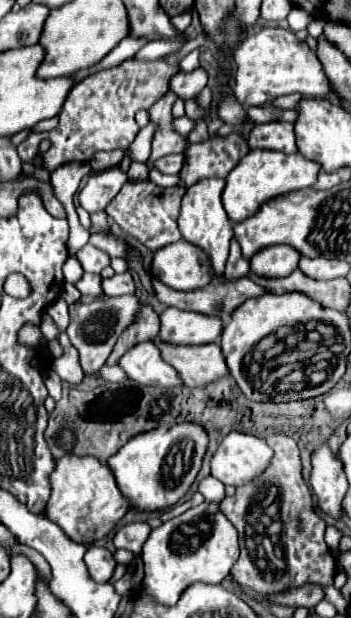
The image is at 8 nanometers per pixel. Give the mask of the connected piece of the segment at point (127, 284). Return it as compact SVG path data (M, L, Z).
M124 272L124 274L114 274L112 278L104 278L102 290L106 296L122 296L122 294L134 294L136 286L130 272Z

